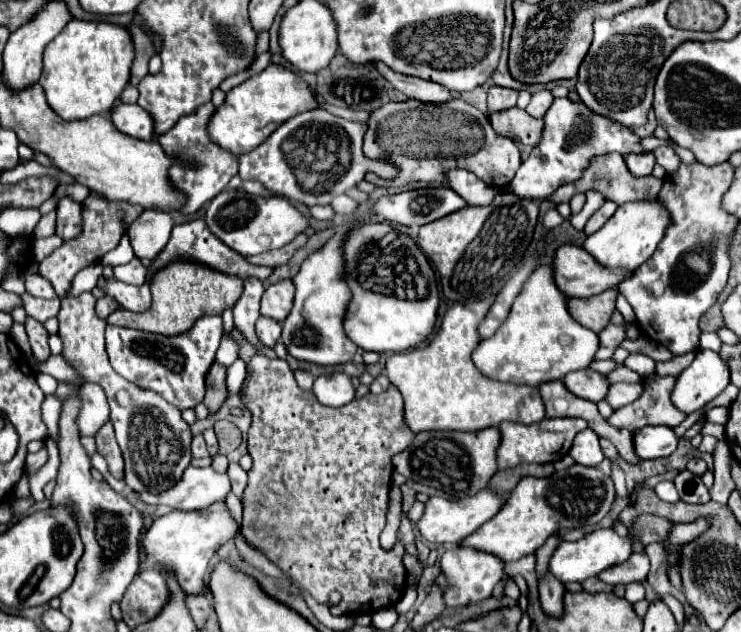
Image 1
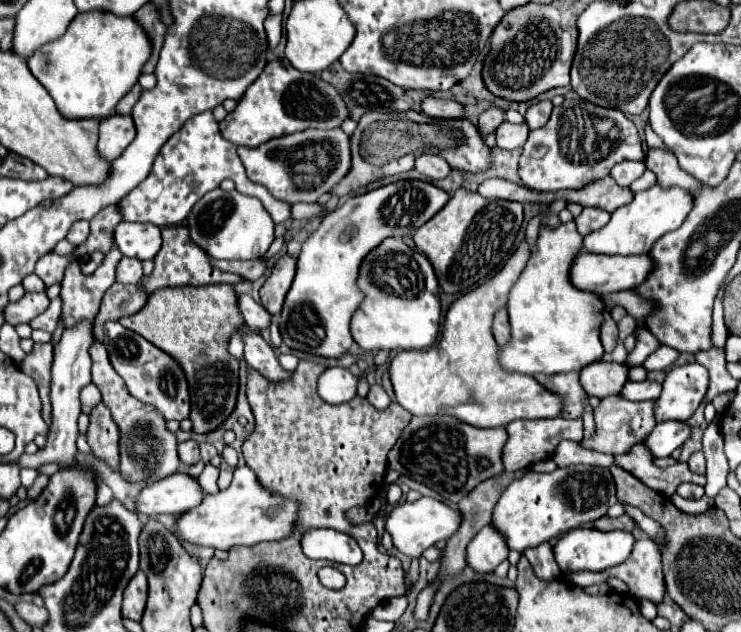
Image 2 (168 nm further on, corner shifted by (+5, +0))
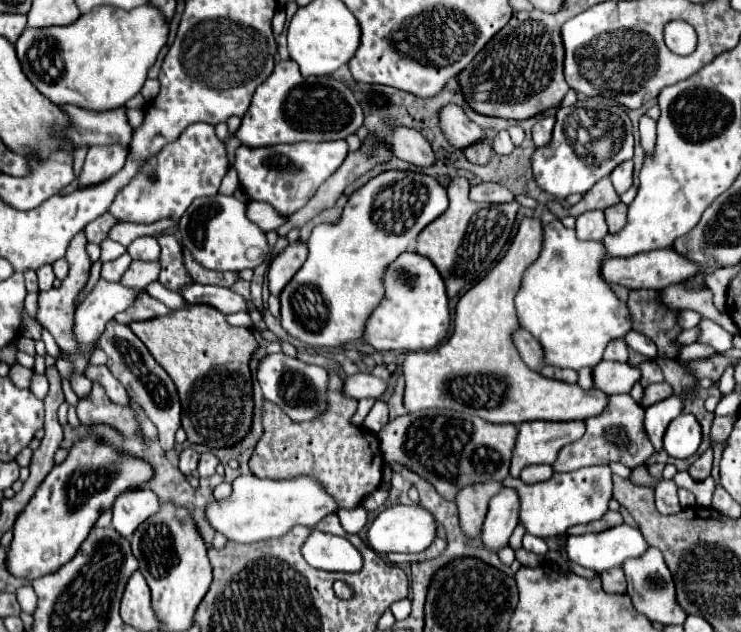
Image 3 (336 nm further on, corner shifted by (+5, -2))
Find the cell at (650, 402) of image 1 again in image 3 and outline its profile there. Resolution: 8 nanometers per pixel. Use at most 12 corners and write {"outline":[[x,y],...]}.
{"outline":[[609,395],[585,421],[585,435],[559,451],[563,473],[621,461],[645,463],[655,447],[645,409],[631,395]]}

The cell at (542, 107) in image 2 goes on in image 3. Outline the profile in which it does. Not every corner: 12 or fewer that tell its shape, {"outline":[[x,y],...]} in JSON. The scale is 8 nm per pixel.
{"outline":[[541,115],[533,127],[537,147],[551,139],[553,115]]}

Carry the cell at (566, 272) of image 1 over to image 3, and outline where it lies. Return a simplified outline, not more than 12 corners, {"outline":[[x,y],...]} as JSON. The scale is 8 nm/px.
{"outline":[[671,247],[607,257],[601,277],[627,289],[667,287],[701,267]]}

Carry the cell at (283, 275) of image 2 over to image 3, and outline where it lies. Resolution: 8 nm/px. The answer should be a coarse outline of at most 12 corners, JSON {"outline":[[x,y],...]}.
{"outline":[[305,243],[287,245],[269,267],[269,291],[279,297],[307,257]]}

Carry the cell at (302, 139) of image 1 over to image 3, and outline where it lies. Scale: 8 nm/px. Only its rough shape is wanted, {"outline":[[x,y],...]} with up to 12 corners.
{"outline":[[347,141],[237,147],[255,199],[293,215],[345,161]]}

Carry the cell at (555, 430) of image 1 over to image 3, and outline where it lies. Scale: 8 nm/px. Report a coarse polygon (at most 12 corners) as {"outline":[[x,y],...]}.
{"outline":[[583,421],[519,425],[511,477],[535,463],[555,463],[581,439]]}

